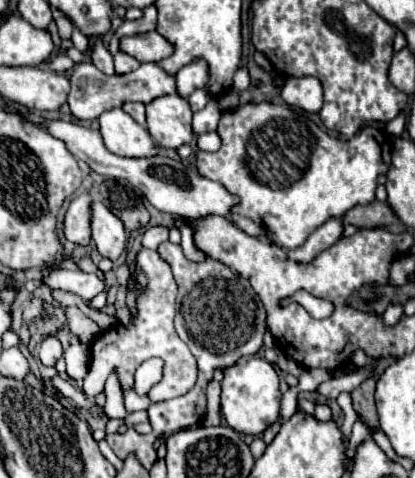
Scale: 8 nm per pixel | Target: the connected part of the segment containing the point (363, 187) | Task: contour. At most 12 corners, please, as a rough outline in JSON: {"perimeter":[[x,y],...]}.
{"perimeter":[[223,113],[197,169],[233,221],[297,249],[375,199],[391,138],[335,139],[305,113]]}

